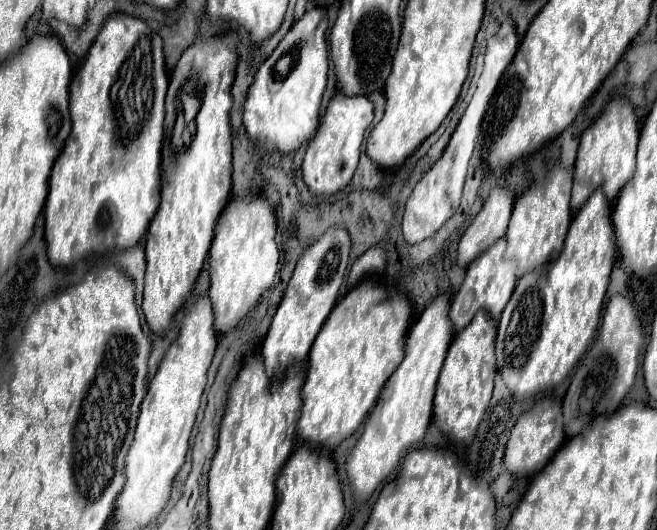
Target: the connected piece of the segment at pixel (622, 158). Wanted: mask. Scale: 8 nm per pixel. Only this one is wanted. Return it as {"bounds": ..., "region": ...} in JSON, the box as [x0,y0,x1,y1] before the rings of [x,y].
{"bounds":[572,99,638,211],"region":[[[614,99],[606,105],[604,113],[598,121],[582,133],[574,169],[574,189],[572,189],[572,211],[580,211],[588,197],[602,187],[606,191],[606,199],[612,201],[628,183],[628,179],[636,171],[636,147],[638,147],[638,119],[634,107],[626,99]]]}

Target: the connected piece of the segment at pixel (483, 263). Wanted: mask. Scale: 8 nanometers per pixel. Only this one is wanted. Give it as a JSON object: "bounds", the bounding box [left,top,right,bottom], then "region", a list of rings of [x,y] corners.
{"bounds":[450,239,518,331],"region":[[[500,239],[468,265],[466,279],[450,303],[450,321],[454,331],[462,331],[472,321],[472,315],[476,315],[478,309],[486,309],[494,319],[500,319],[518,279],[516,265],[504,257],[504,251],[506,251],[506,239]]]}

